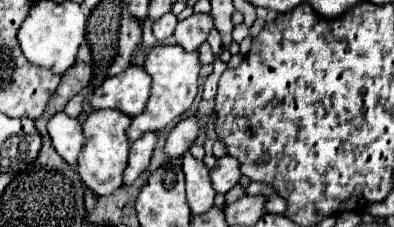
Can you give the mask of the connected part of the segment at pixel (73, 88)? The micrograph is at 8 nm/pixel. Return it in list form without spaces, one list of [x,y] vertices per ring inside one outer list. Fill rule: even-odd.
[[[81,43],[79,53],[77,53],[77,63],[69,71],[65,71],[65,75],[61,75],[61,83],[59,83],[57,91],[53,93],[53,99],[49,99],[49,107],[45,107],[43,115],[35,121],[35,127],[37,127],[43,143],[51,143],[51,139],[47,135],[47,129],[45,129],[49,117],[63,111],[67,101],[89,85],[89,81],[91,81],[91,65],[93,65],[91,63],[91,49],[89,49],[87,43]]]

